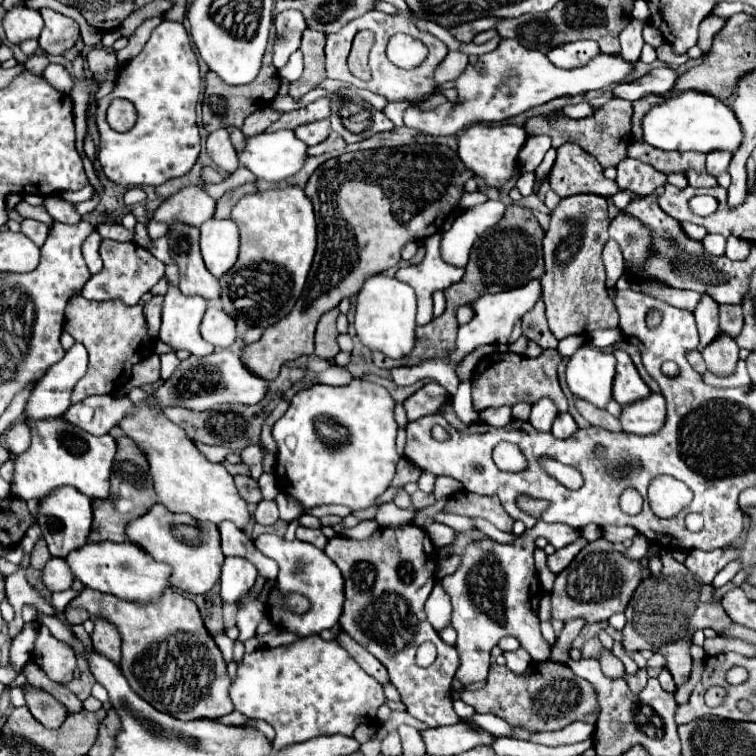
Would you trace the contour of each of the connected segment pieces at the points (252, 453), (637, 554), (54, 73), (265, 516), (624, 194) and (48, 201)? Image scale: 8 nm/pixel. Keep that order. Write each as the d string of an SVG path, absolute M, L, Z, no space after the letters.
M247 446L247 448L241 452L241 462L245 462L245 464L251 468L251 476L253 476L255 480L263 474L263 468L261 468L261 450L259 450L259 446Z
M637 534L637 536L633 538L631 548L625 550L625 556L627 556L627 558L633 558L633 560L639 560L639 558L645 556L647 546L649 546L649 540L647 540L643 534Z
M49 64L49 66L45 68L45 72L43 72L43 78L45 78L51 86L55 86L57 90L61 90L61 92L65 92L65 94L69 94L71 88L73 88L73 80L71 80L69 72L65 70L65 66L61 66L61 64Z
M261 500L257 504L257 510L253 514L255 522L259 524L273 524L279 520L279 508L277 508L277 502L275 500Z
M621 190L621 192L617 192L617 194L613 196L613 204L615 204L619 210L623 210L623 208L627 208L635 198L639 198L639 194L633 194L633 192L629 192L629 190Z
M55 196L51 198L45 198L45 208L47 212L51 214L51 218L59 220L59 222L65 222L65 224L77 224L81 220L81 216L77 214L75 206L67 200L59 200Z

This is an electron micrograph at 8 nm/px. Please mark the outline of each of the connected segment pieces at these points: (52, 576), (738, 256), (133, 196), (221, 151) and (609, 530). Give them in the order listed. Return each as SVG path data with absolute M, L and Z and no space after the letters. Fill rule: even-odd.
M51 558L43 570L43 584L49 592L63 592L69 590L73 584L73 572L63 558Z
M727 240L727 250L725 254L731 260L745 260L747 258L747 250L745 250L745 240Z
M133 187L127 189L124 194L124 202L127 205L133 205L136 203L141 203L146 199L147 195L141 187ZM139 195L139 196L138 196ZM127 200L128 201L127 201Z
M219 128L219 130L209 134L207 152L221 172L231 174L233 170L237 170L237 166L239 166L237 152L235 152L235 148L231 144L231 138L229 138L229 132L225 128Z
M607 526L607 528L603 528L603 536L611 542L625 542L625 540L633 538L635 534L637 534L637 530L631 526Z

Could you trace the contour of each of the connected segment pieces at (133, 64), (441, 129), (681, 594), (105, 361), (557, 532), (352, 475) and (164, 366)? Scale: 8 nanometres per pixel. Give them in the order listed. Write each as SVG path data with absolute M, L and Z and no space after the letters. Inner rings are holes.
M163 20L147 40L145 48L127 64L119 68L119 78L111 94L101 98L97 102L97 114L95 122L101 134L99 140L99 162L107 178L115 180L121 186L157 186L167 182L169 178L183 176L189 172L199 156L199 128L197 128L196 106L201 92L201 76L199 76L199 64L189 44L189 34L183 24ZM113 98L127 98L137 108L137 124L129 132L115 132L107 120L105 112Z
M501 40L499 46L479 56L479 62L475 66L467 66L465 72L455 81L455 89L458 93L458 102L455 104L441 104L429 112L421 112L417 108L405 110L405 124L413 130L419 130L423 134L431 136L451 136L457 134L461 128L467 128L477 122L501 122L511 116L517 116L529 108L535 108L539 104L545 104L559 96L575 96L585 94L591 90L601 90L611 84L623 82L623 78L633 70L635 66L627 62L621 54L599 54L589 64L573 70L561 70L549 62L545 54L539 50L529 50L521 46L517 40Z
M669 552L661 554L661 562L663 562L663 572L661 576L653 578L653 576L645 576L645 580L639 584L639 588L635 590L625 616L627 616L627 624L623 628L623 646L627 650L653 650L653 652L661 652L663 656L667 656L667 670L671 672L671 676L675 678L675 684L681 686L689 680L691 674L691 636L695 630L699 628L707 628L712 620L712 628L717 634L722 635L725 630L729 630L729 626L733 626L735 622L725 614L725 608L721 606L721 602L715 602L715 586L713 584L701 584L699 580L695 580L695 576L677 560L671 558Z
M83 296L71 298L71 302L65 308L65 330L89 352L87 374L75 384L71 404L77 404L93 394L113 394L129 380L131 366L153 352L153 340L147 336L145 316L139 304L125 306L117 300L95 302L85 300Z
M539 520L533 528L523 532L513 544L499 544L495 540L481 540L469 544L463 554L461 568L445 576L441 586L445 584L445 592L449 594L452 604L451 625L457 632L457 652L459 652L459 668L457 678L467 686L471 682L487 680L491 648L503 636L515 636L521 646L535 656L537 662L545 662L549 658L549 644L539 630L539 600L543 596L543 586L539 582L535 564L533 564L533 540L542 535L550 535L550 543L555 548L562 548L574 542L580 531L563 523L548 524Z
M353 378L353 382L347 386L313 384L311 388L299 390L291 400L289 410L273 426L273 440L277 442L275 476L279 482L279 490L291 496L293 500L297 500L305 512L321 504L343 504L351 510L369 508L391 486L395 478L397 462L401 460L401 456L397 454L397 446L395 446L397 422L393 418L393 406L395 402L383 386L365 382L359 378ZM325 416L347 428L349 432L347 444L327 446L321 442L321 438L315 432L315 422Z
M167 352L167 354L159 354L161 358L161 380L167 380L173 370L179 366L179 360L175 356L175 352Z

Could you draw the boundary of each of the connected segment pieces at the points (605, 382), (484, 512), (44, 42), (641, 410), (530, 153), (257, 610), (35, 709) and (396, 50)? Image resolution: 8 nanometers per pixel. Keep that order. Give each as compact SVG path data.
M581 346L567 364L567 384L569 390L591 402L597 408L607 408L613 398L613 378L615 378L615 356L611 352L593 350Z
M457 492L449 498L443 512L485 518L502 532L512 532L514 523L509 514L505 514L505 508L501 506L501 502L497 502L497 496L479 496L479 494L471 494L471 492Z
M43 8L41 16L45 20L45 28L39 36L39 46L47 54L65 54L67 50L71 50L75 46L75 40L79 38L77 22L49 8Z
M653 392L653 396L625 406L619 420L625 432L645 436L657 434L657 430L661 430L661 426L665 424L665 414L667 414L665 398Z
M529 136L525 146L519 152L519 164L523 172L535 172L535 168L541 164L545 152L551 148L549 136Z
M247 594L240 598L241 607L237 613L237 628L239 629L238 641L244 643L250 637L255 636L256 629L260 622L264 619L266 613L264 606L258 600L246 599Z
M25 686L25 700L31 714L45 726L45 728L59 728L67 716L67 710L45 690L35 686Z
M393 36L387 44L387 56L399 68L415 68L425 60L425 46L409 36Z

